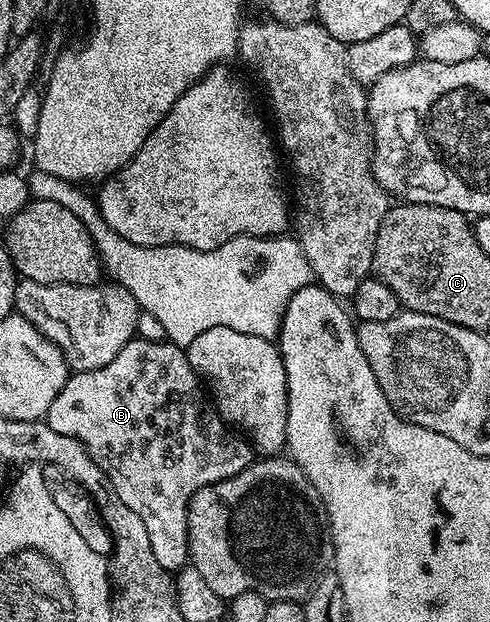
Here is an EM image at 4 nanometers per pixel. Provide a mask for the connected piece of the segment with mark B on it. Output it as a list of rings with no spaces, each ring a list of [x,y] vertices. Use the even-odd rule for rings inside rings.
[[[133,339],[125,347],[121,347],[118,355],[109,359],[109,363],[105,363],[105,367],[72,372],[68,376],[65,387],[61,387],[61,391],[57,391],[57,399],[53,399],[53,403],[49,403],[49,411],[45,420],[49,427],[53,427],[53,431],[57,431],[57,435],[69,435],[85,446],[89,455],[97,463],[97,467],[101,467],[101,471],[105,471],[105,475],[109,475],[109,483],[113,483],[113,491],[117,491],[121,503],[125,503],[125,507],[129,507],[132,511],[137,511],[137,515],[141,515],[141,523],[145,523],[145,531],[149,531],[149,543],[153,543],[153,556],[156,557],[157,563],[161,563],[161,567],[165,570],[178,571],[188,564],[191,556],[189,535],[187,534],[187,512],[193,495],[197,491],[201,491],[201,487],[224,481],[245,471],[245,467],[249,467],[253,460],[253,446],[250,441],[240,436],[234,428],[229,427],[228,422],[219,416],[218,409],[209,400],[208,394],[201,384],[201,378],[189,363],[184,350],[163,339],[158,339],[159,341],[139,340]]]

